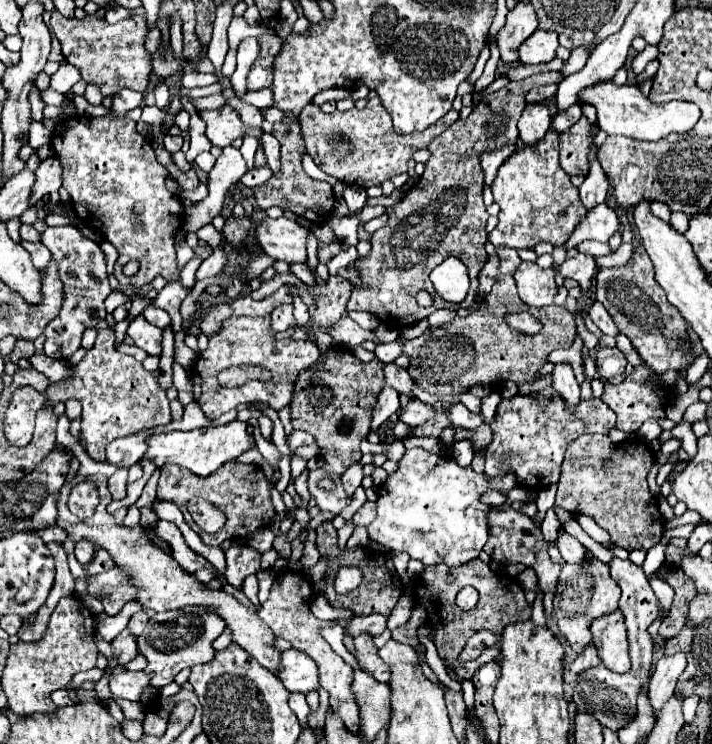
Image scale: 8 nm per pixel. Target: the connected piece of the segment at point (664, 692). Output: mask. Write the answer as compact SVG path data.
M674 654L670 658L660 658L656 662L656 668L648 686L648 698L654 714L658 714L658 710L662 710L662 706L672 698L674 686L678 682L678 676L684 672L684 668L686 668L684 654Z

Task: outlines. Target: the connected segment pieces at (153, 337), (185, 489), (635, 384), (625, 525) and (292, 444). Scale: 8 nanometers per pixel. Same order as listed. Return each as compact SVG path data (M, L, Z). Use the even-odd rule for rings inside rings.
M136 316L128 326L128 336L134 340L138 348L144 348L148 354L160 354L160 342L162 342L162 330L158 330L154 324L146 322L146 318Z
M236 460L226 462L226 466L222 466L222 470L216 470L208 478L198 478L196 474L190 474L190 470L182 470L180 466L162 466L160 482L158 482L158 498L164 502L174 502L182 510L186 524L202 538L204 544L220 546L224 540L246 538L254 530L270 524L270 520L274 518L274 506L272 506L268 488L270 488L270 482L266 480L262 468L256 464L242 464ZM194 496L206 498L208 502L212 502L218 510L222 510L226 514L226 524L222 526L220 532L208 534L208 532L200 530L200 526L192 520L186 506L188 506L188 500Z
M636 366L622 384L604 384L602 402L614 410L618 430L636 432L648 418L664 416L664 404L656 396L654 388L644 384L650 376L652 372L646 370L646 366Z
M584 434L566 450L556 504L572 514L592 516L610 534L614 544L626 550L648 550L660 544L666 524L646 482L652 462L654 452L646 442L614 444L608 436Z
M294 430L294 432L286 438L286 444L288 444L290 450L294 450L294 448L298 448L298 446L304 446L304 444L312 444L312 442L314 442L314 438L312 438L310 434L306 434L306 432L300 432L300 430Z

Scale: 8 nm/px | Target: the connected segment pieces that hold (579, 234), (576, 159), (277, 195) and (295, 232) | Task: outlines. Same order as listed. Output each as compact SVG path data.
M598 204L594 210L588 212L588 216L578 224L570 240L564 244L566 250L578 246L582 240L598 240L608 242L616 232L620 230L620 218L608 204Z
M582 116L572 128L560 134L560 166L566 174L588 174L588 152L590 152L590 130L592 124Z
M286 114L286 122L282 124L274 124L274 132L272 132L278 142L280 142L280 152L282 152L282 170L278 176L272 176L266 184L254 188L254 200L260 208L284 208L294 212L300 218L306 218L310 222L326 222L332 214L334 208L334 192L332 186L326 182L318 182L314 178L310 178L304 170L302 170L302 154L304 154L304 140L300 136L300 126L298 126L298 118L292 114Z
M264 218L256 228L256 238L262 250L274 260L286 260L288 264L308 262L308 234L306 228L288 218Z

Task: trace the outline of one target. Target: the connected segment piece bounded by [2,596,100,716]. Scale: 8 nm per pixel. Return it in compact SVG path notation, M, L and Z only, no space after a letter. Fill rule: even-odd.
M72 596L60 600L48 620L46 634L38 642L18 642L10 648L10 656L2 674L2 688L8 698L8 708L20 716L54 712L56 704L52 702L50 694L58 688L64 688L76 672L96 666L100 652L96 648L94 634L96 630L92 614Z

